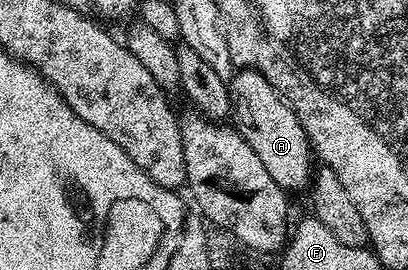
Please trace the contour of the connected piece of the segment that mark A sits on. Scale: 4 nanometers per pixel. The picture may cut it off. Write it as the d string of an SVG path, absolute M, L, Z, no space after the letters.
M242 68L228 81L229 97L233 103L231 113L232 123L237 133L255 150L259 162L267 169L267 174L275 178L275 182L286 193L294 194L300 188L308 189L311 177L315 171L315 153L309 147L309 139L299 122L299 118L293 113L292 108L285 103L285 97L280 96L253 68Z

